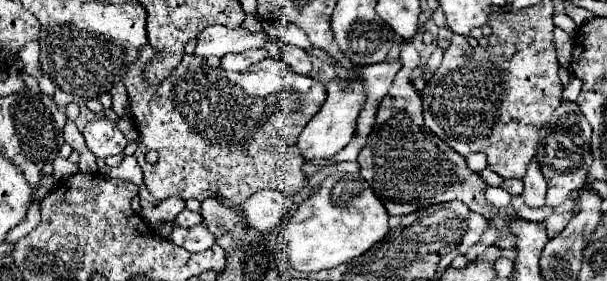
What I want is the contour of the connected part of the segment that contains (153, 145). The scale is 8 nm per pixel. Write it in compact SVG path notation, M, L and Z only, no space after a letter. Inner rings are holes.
M144 46L140 60L124 76L134 124L142 140L134 156L144 170L144 184L156 200L180 196L182 200L196 198L202 202L220 192L234 204L242 204L256 190L280 190L294 196L308 186L296 142L304 126L326 102L326 86L322 82L292 72L280 58L266 58L246 72L226 72L224 68L210 68L200 56L186 54L164 82L150 84L144 78L144 70L156 54L156 48ZM150 150L158 152L156 164L146 162Z

